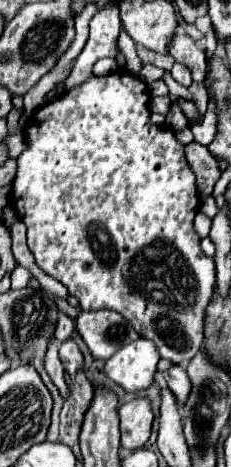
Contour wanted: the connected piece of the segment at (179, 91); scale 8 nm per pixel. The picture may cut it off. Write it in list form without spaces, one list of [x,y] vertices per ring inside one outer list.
[[[168,72],[164,74],[164,82],[166,82],[166,86],[170,88],[170,94],[172,94],[174,98],[182,98],[182,100],[190,100],[190,102],[194,102],[194,96],[190,94],[190,90],[184,88],[184,86],[180,86],[176,80],[172,80]]]

